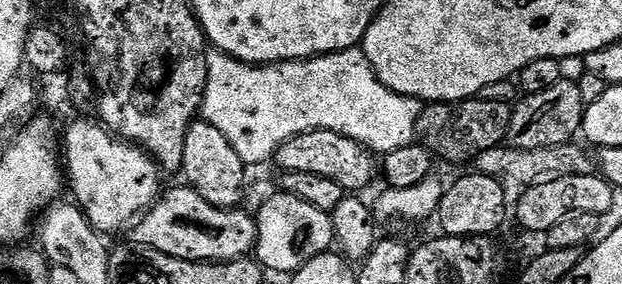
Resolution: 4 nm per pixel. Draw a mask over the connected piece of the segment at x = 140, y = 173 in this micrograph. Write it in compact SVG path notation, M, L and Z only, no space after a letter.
M77 122L66 134L64 131L63 162L71 190L73 186L77 197L74 198L76 205L85 211L96 230L110 236L125 225L128 227L157 201L163 190L163 174L141 147L110 134L104 125L93 122Z

